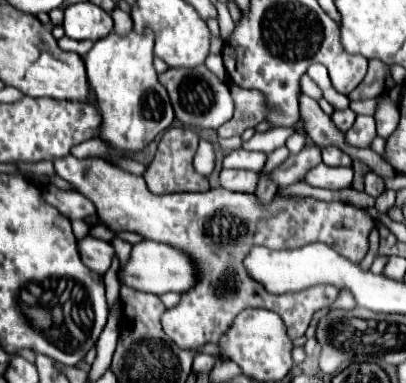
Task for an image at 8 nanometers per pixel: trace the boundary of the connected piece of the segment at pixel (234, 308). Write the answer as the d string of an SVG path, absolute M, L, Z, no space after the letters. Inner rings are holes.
M70 155L70 157L54 159L52 163L54 163L56 173L62 179L70 181L84 197L88 197L96 205L98 217L102 219L102 223L106 227L110 227L112 231L132 231L132 233L142 235L144 239L166 243L170 247L180 249L194 261L194 267L198 273L196 285L192 289L180 293L178 305L172 309L166 309L166 313L162 315L164 333L180 349L188 349L188 351L198 351L206 343L218 343L218 337L232 325L234 317L248 307L262 307L262 309L270 309L270 311L278 313L288 327L288 335L292 339L298 339L306 333L314 311L318 311L322 307L330 307L336 301L334 285L314 285L314 287L308 287L302 291L282 293L282 295L274 295L274 293L266 291L262 283L254 281L248 275L248 271L242 263L252 247L264 245L268 249L298 249L298 247L304 247L306 243L322 241L322 243L330 245L334 251L338 251L342 257L346 257L348 261L360 263L364 259L364 255L368 253L368 235L374 229L374 219L366 211L352 207L348 203L338 203L338 201L326 203L326 201L318 201L312 197L300 199L300 197L276 195L270 203L262 205L254 193L234 193L224 187L216 187L216 189L210 189L204 193L154 195L146 189L146 183L142 181L140 175L132 175L100 157L76 159Z

